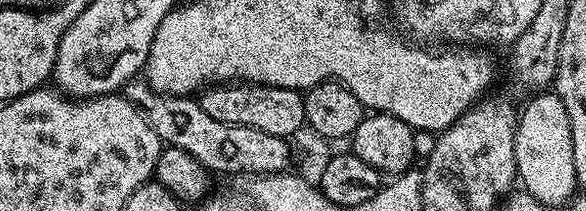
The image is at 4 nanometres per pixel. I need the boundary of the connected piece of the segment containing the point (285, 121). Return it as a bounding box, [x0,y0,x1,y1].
[197,82,306,138]

